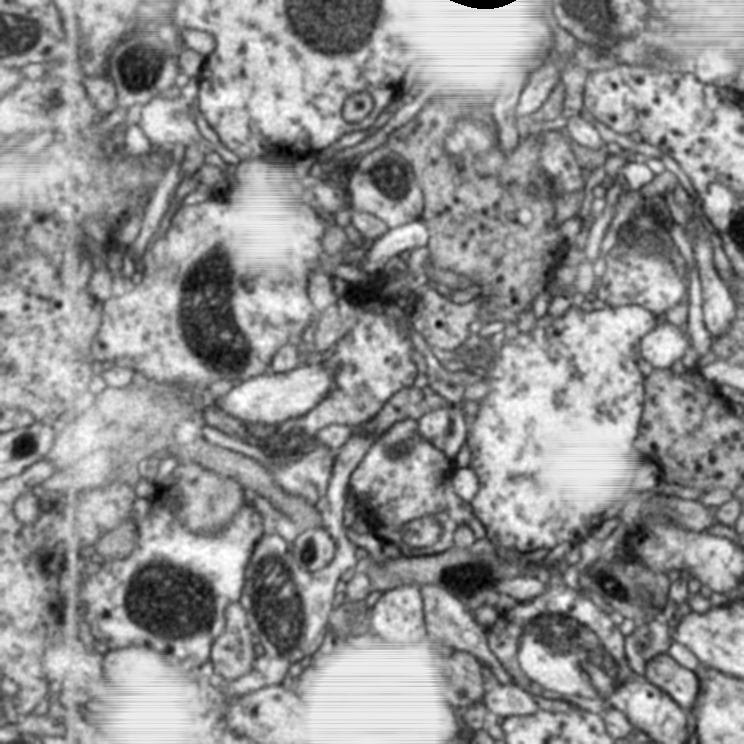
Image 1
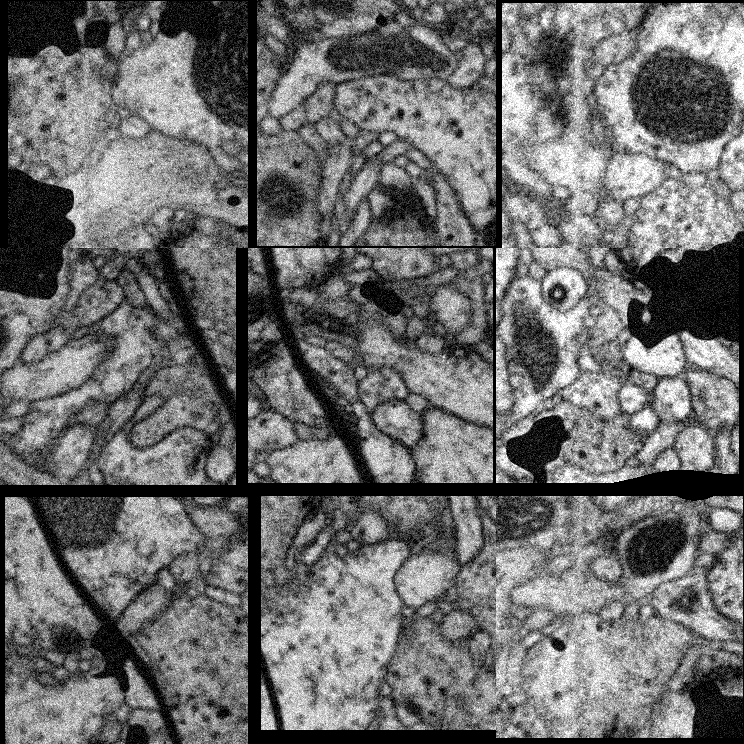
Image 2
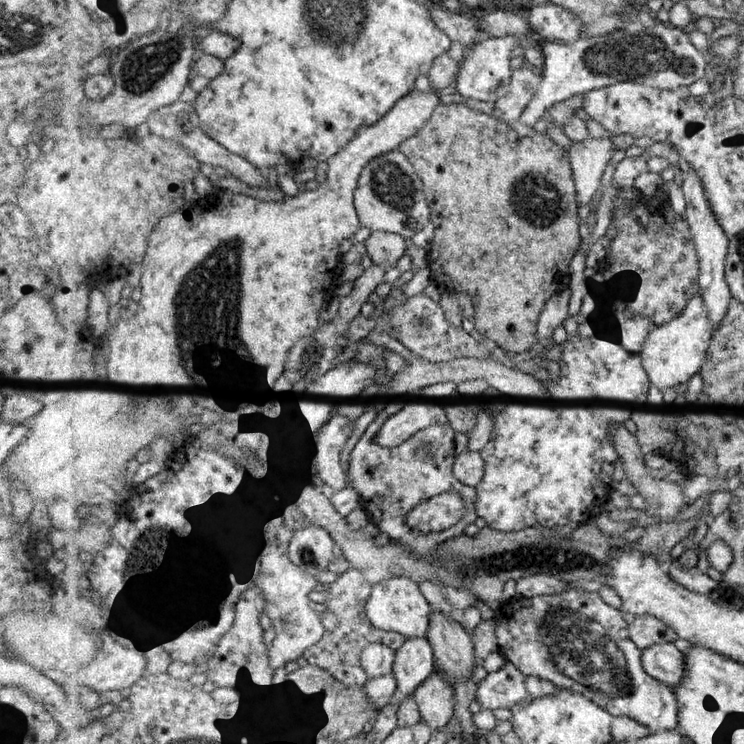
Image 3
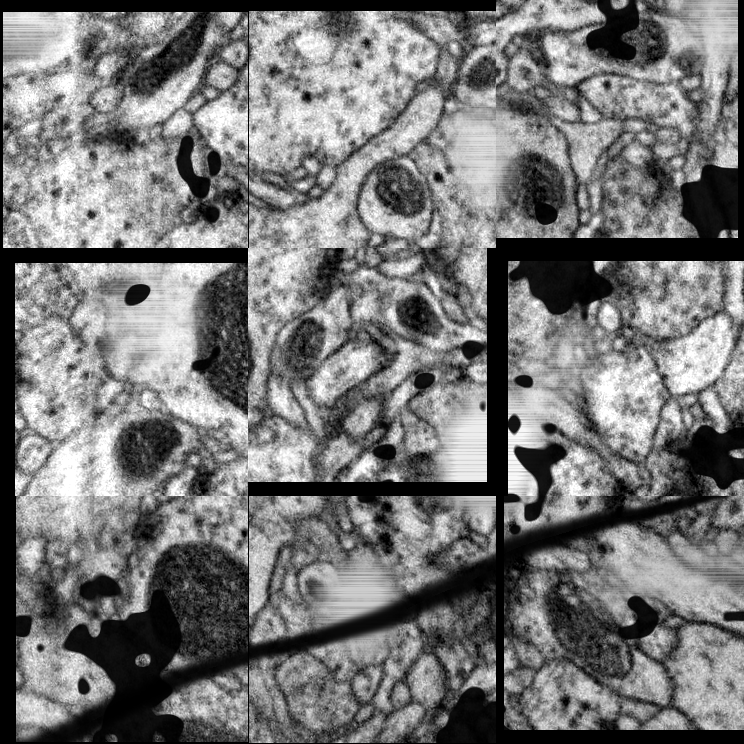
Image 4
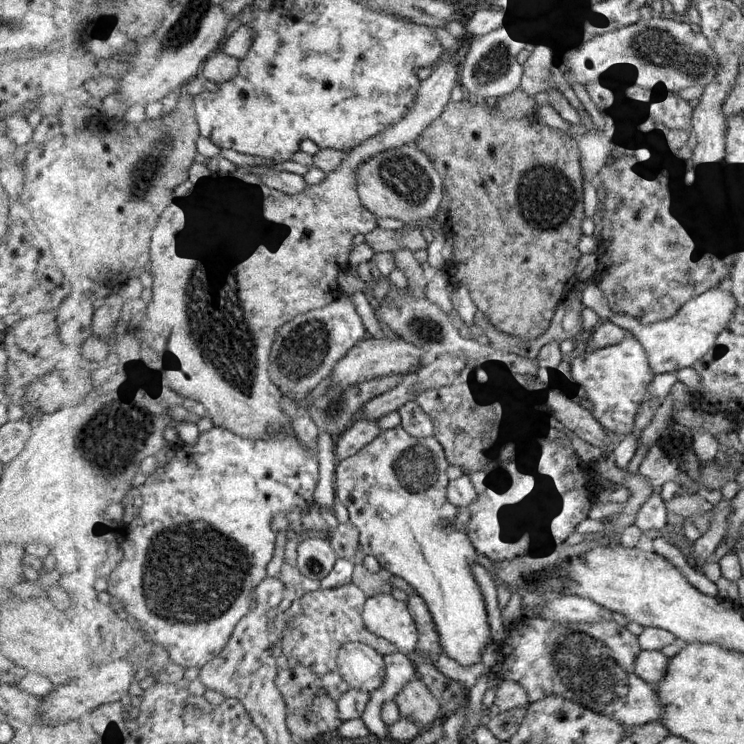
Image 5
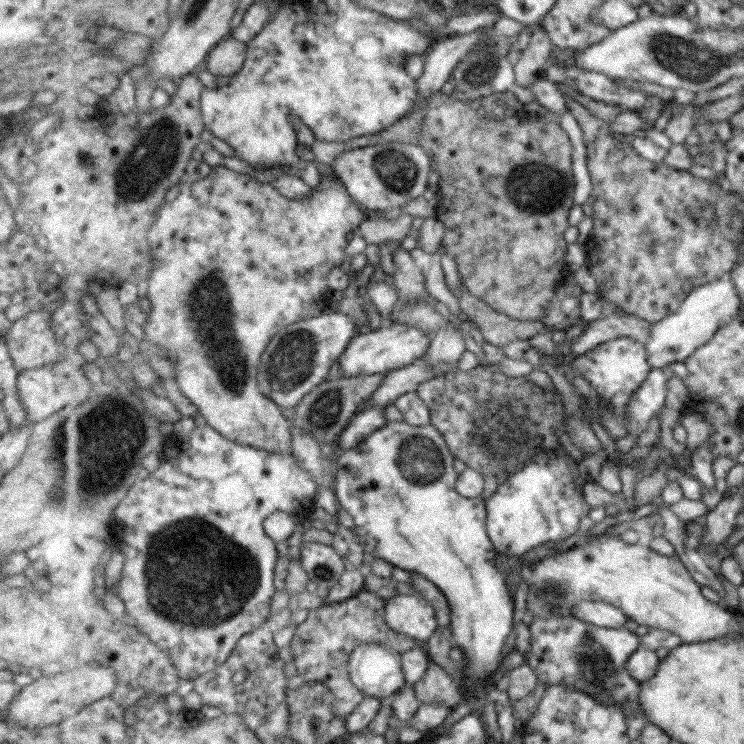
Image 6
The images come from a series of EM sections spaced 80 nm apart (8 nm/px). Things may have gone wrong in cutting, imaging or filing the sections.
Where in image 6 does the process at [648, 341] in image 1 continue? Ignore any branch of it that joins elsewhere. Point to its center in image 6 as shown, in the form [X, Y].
[716, 305]

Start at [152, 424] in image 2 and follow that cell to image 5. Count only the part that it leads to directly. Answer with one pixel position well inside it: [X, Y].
[414, 418]

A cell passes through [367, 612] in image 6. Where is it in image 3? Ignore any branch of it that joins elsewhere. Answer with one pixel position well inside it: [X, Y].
[340, 652]

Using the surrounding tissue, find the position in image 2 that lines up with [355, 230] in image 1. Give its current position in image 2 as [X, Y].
[124, 721]

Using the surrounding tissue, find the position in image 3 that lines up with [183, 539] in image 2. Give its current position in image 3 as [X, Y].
[436, 46]

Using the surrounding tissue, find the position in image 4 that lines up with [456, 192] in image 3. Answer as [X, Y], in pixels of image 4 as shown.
[460, 199]

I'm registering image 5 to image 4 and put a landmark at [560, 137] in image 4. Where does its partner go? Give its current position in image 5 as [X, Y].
[570, 146]

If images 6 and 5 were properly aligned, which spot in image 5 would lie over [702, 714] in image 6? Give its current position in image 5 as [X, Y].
[708, 710]

